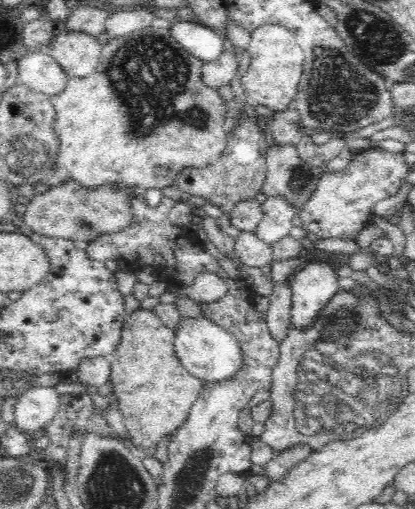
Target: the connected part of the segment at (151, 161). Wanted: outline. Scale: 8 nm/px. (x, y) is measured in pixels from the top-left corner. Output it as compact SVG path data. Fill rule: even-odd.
M150 26L142 31L131 33L131 35L126 37L109 40L105 45L102 45L100 61L97 65L97 71L93 75L85 78L69 79L65 89L61 93L52 96L52 104L56 109L53 134L57 136L57 142L59 142L57 155L54 159L54 167L65 169L68 173L67 177L77 182L86 190L96 190L99 187L105 186L127 187L131 189L163 189L168 185L175 184L177 175L183 170L188 170L189 167L191 169L195 169L195 167L203 169L203 167L213 166L217 159L221 159L221 155L224 155L225 148L227 148L229 142L229 135L224 131L227 102L219 95L217 89L211 89L203 83L203 80L201 80L202 65L203 62L201 60L191 56L189 52L185 52L185 49L169 36L169 29ZM167 97L171 99L175 113L165 113L165 99Z

